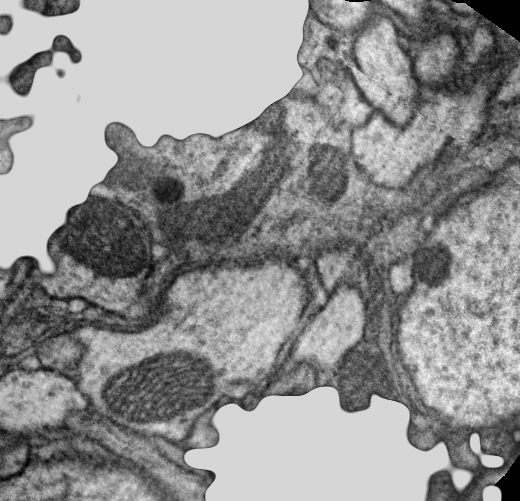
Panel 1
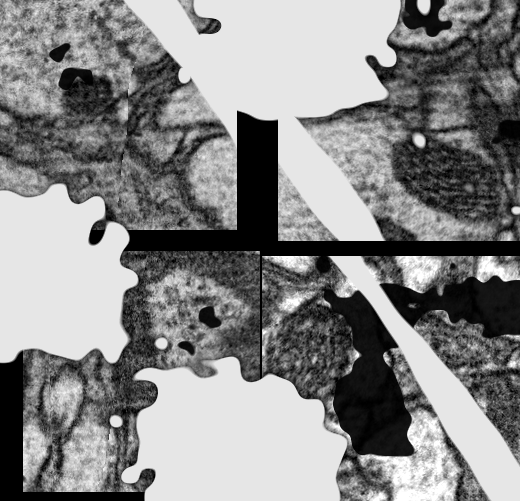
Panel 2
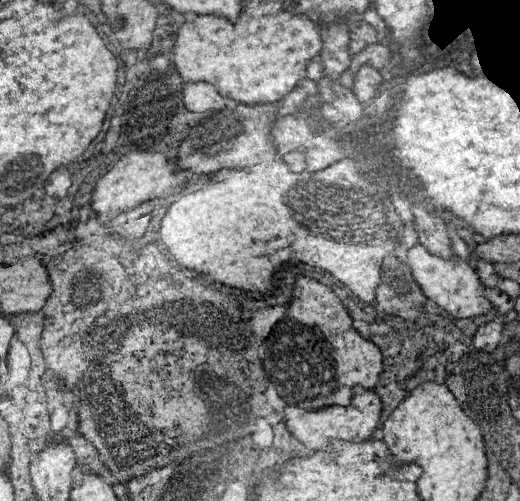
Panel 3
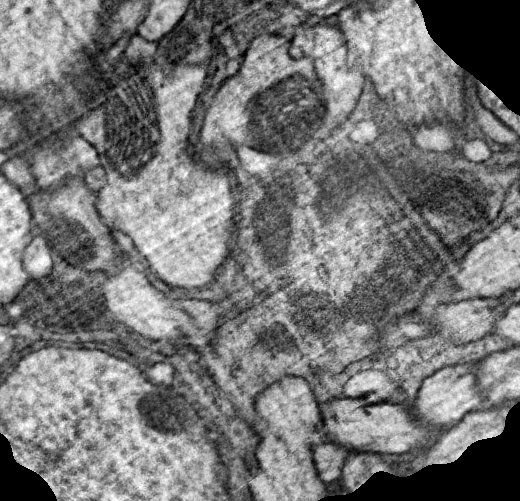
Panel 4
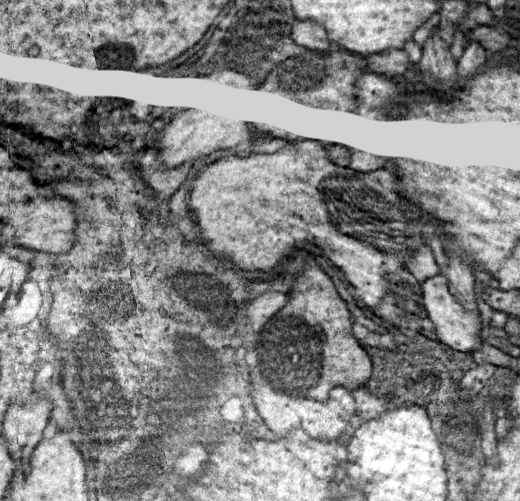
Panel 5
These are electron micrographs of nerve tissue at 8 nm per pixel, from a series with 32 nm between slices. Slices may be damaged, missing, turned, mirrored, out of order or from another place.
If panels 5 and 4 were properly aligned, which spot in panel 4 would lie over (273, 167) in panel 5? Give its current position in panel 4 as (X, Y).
(141, 228)

